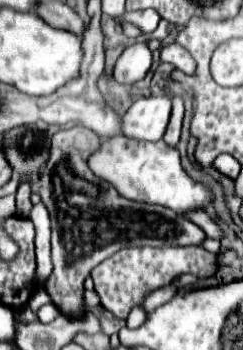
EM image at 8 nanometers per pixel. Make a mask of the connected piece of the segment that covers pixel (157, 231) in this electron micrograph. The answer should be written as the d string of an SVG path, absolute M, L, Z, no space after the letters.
M85 127L57 131L51 139L51 155L41 183L33 185L49 209L53 229L53 273L45 281L45 291L57 309L69 319L79 319L83 315L83 281L89 277L91 269L117 251L141 245L201 245L205 239L205 233L195 223L175 213L173 209L129 201L121 197L109 183L97 179L87 167L87 157L93 153L93 149L99 147L99 143L101 139Z

